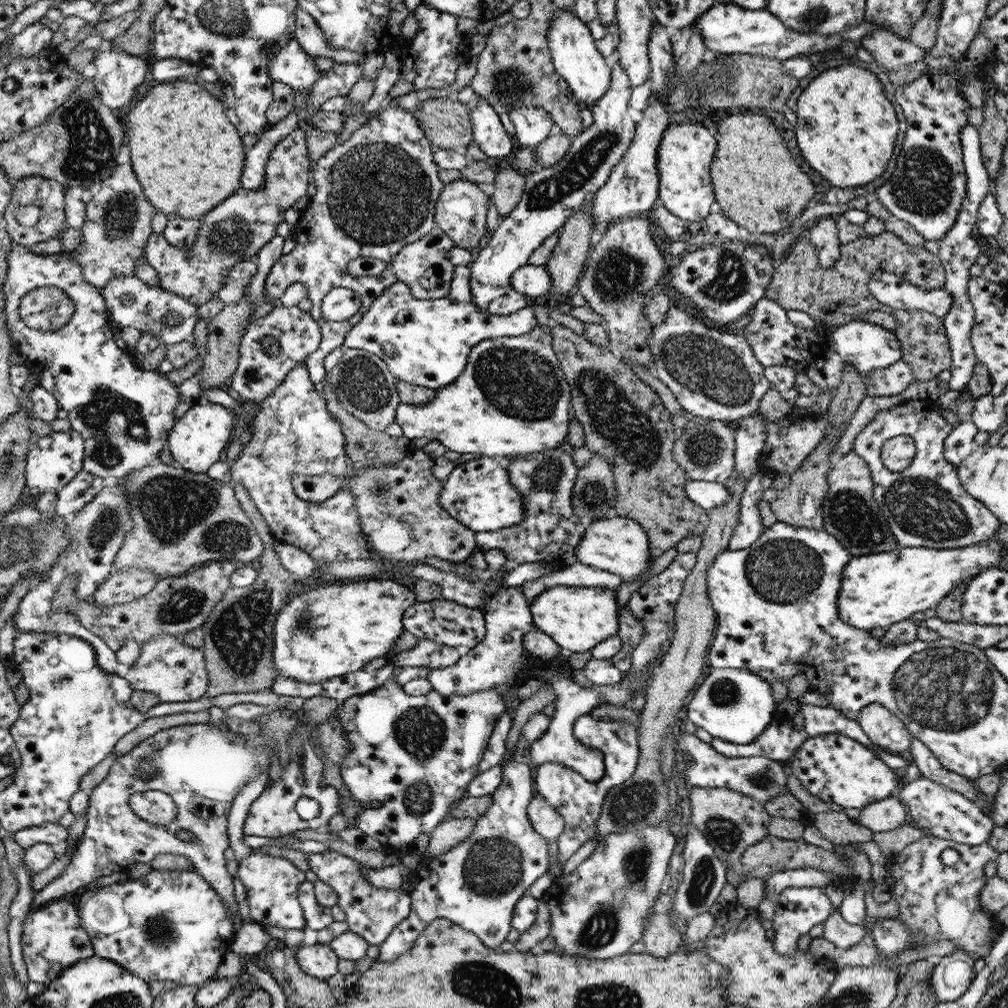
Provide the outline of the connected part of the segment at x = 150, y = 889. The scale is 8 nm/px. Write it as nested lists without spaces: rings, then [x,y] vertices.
[[[152,869],[146,876],[140,878],[128,878],[125,882],[113,883],[104,887],[89,887],[88,890],[80,896],[80,902],[78,902],[78,904],[78,913],[82,918],[82,925],[86,929],[88,936],[91,937],[92,944],[95,947],[95,955],[100,958],[116,961],[116,964],[123,965],[125,969],[128,969],[128,971],[148,983],[154,982],[154,980],[167,982],[170,985],[178,982],[178,984],[183,984],[183,986],[194,984],[202,985],[206,983],[209,978],[216,976],[216,970],[218,970],[218,966],[222,964],[226,952],[231,950],[231,944],[235,937],[231,909],[228,908],[228,904],[224,903],[223,897],[216,892],[216,889],[195,870],[169,871]]]

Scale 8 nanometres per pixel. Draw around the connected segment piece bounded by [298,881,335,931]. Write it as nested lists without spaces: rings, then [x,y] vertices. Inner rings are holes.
[[[304,881],[298,888],[298,902],[306,918],[306,928],[318,931],[330,926],[335,921],[334,916],[330,907],[321,905],[316,900],[314,883]]]

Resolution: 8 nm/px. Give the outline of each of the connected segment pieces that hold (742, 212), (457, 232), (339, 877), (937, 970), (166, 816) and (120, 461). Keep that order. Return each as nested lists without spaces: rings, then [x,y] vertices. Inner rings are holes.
[[[758,115],[730,116],[722,120],[722,124],[718,126],[718,132],[720,132],[718,150],[716,150],[716,158],[712,160],[710,168],[714,190],[716,190],[716,200],[722,212],[730,220],[734,220],[738,226],[746,228],[752,236],[772,235],[790,227],[802,214],[806,204],[812,200],[816,190],[814,190],[812,180],[800,170],[798,162],[792,158],[778,130],[770,124],[767,116]]]
[[[460,178],[446,183],[435,204],[435,224],[454,240],[455,246],[471,250],[479,246],[481,238],[487,231],[487,214],[490,207],[488,199],[490,198],[491,196],[486,195],[476,182]]]
[[[327,850],[321,854],[310,854],[309,862],[318,880],[331,885],[339,894],[338,905],[346,914],[344,921],[348,924],[348,931],[358,934],[368,944],[381,945],[392,929],[410,914],[411,898],[408,890],[392,890],[370,885],[356,860]]]
[[[952,952],[942,957],[930,973],[930,988],[938,1003],[954,1002],[963,996],[972,984],[979,968],[978,958],[968,952]]]
[[[156,790],[134,794],[129,804],[140,818],[152,824],[170,823],[178,815],[178,808],[173,799]]]
[[[19,245],[12,248],[12,251],[9,253],[8,267],[8,277],[3,285],[2,291],[6,298],[7,328],[10,328],[10,337],[14,341],[14,345],[16,345],[17,350],[24,355],[24,365],[26,368],[30,371],[30,373],[37,373],[40,377],[39,386],[56,397],[56,401],[58,401],[61,409],[68,412],[68,420],[71,422],[71,427],[76,430],[76,432],[79,432],[84,439],[85,453],[83,458],[83,469],[90,474],[99,476],[100,478],[114,476],[114,478],[119,479],[120,477],[130,475],[133,471],[138,471],[139,469],[150,465],[152,460],[156,460],[156,458],[158,458],[158,452],[164,449],[164,442],[166,442],[166,438],[168,438],[168,432],[171,432],[172,427],[174,427],[177,422],[174,420],[174,410],[176,410],[176,406],[180,403],[180,393],[177,386],[168,381],[167,378],[164,377],[163,374],[160,374],[159,371],[146,372],[146,370],[142,370],[136,362],[132,362],[132,358],[130,358],[124,350],[120,350],[120,348],[116,346],[116,342],[114,342],[114,339],[116,339],[116,327],[109,320],[109,315],[107,314],[105,306],[105,299],[102,294],[100,294],[100,291],[96,288],[90,287],[83,280],[81,269],[77,266],[75,261],[72,261],[67,256],[65,252],[54,255],[38,255],[28,251],[26,247]],[[50,286],[60,288],[62,291],[66,292],[65,294],[70,298],[75,312],[71,317],[71,320],[61,329],[56,331],[37,331],[36,329],[26,326],[26,324],[24,324],[21,320],[19,305],[27,292],[35,290],[36,288]]]

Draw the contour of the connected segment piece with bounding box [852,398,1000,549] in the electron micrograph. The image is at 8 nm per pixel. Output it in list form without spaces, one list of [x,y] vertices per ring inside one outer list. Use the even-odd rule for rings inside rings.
[[[932,399],[904,400],[890,410],[876,412],[870,424],[864,424],[864,430],[854,438],[852,450],[868,464],[872,474],[873,497],[880,505],[882,515],[900,547],[924,547],[950,549],[967,547],[974,543],[983,543],[996,535],[1000,527],[999,519],[984,504],[970,496],[962,487],[957,467],[950,464],[944,456],[944,441],[952,432],[952,426],[945,422],[942,407]],[[905,435],[912,437],[916,447],[914,460],[902,472],[888,470],[882,462],[881,450],[884,443],[891,438]]]

